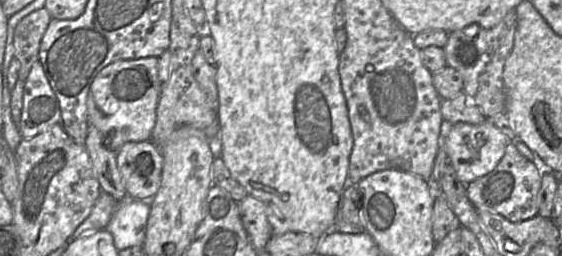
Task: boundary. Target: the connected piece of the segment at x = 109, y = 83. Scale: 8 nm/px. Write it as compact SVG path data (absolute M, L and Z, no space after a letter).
M157 57L117 60L104 67L93 79L87 97L88 126L95 126L103 137L108 132L113 132L112 141L108 146L110 150L117 153L127 142L150 140L156 123L156 109L162 87L158 77L158 63Z

